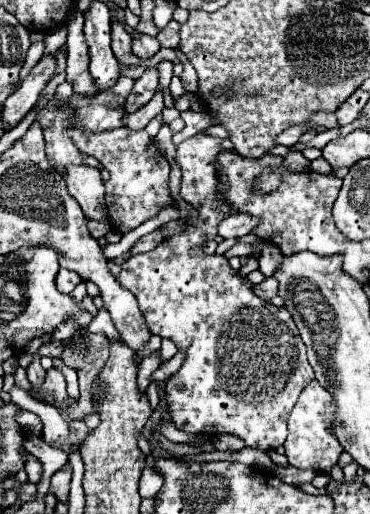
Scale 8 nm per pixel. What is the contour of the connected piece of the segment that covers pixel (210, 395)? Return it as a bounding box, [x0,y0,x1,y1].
[118,133,314,451]

